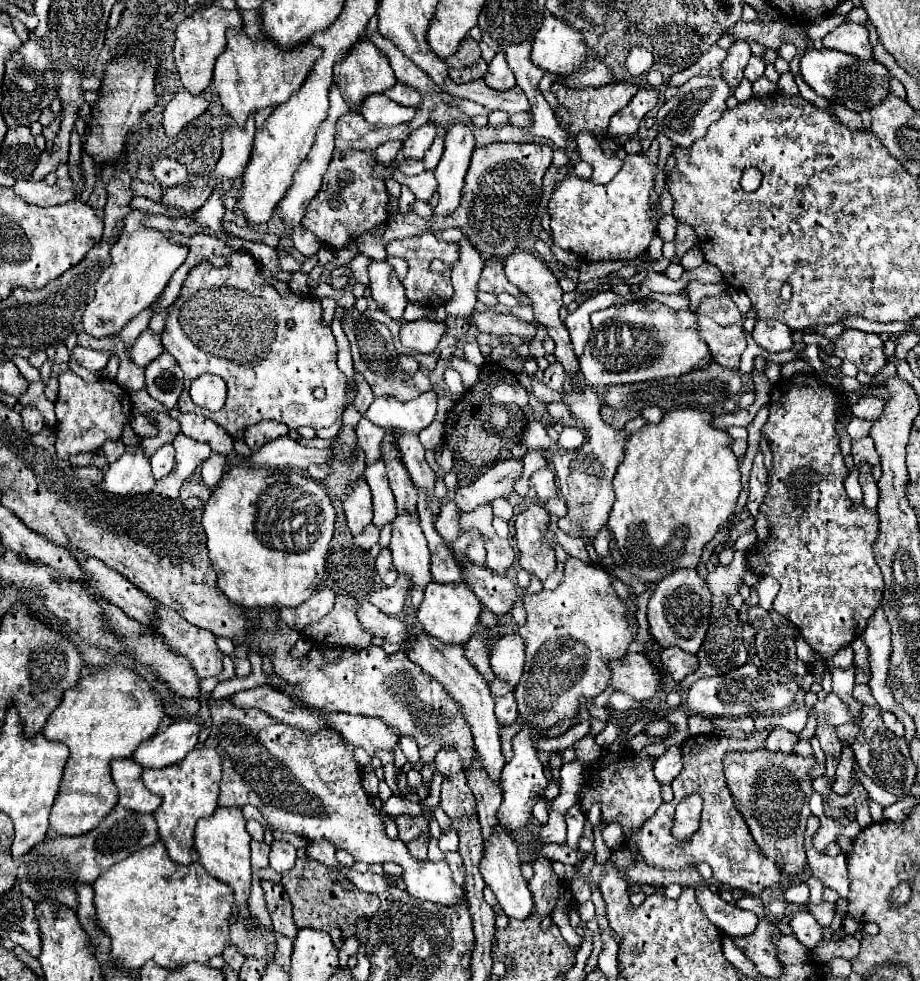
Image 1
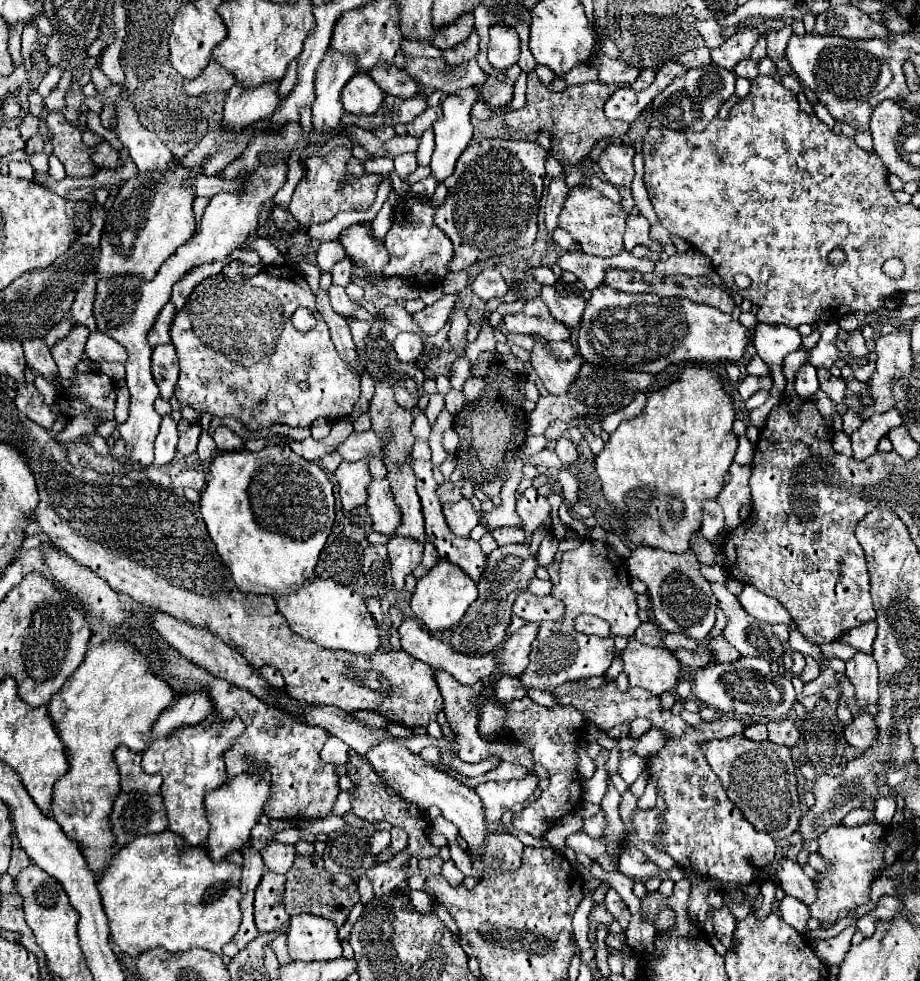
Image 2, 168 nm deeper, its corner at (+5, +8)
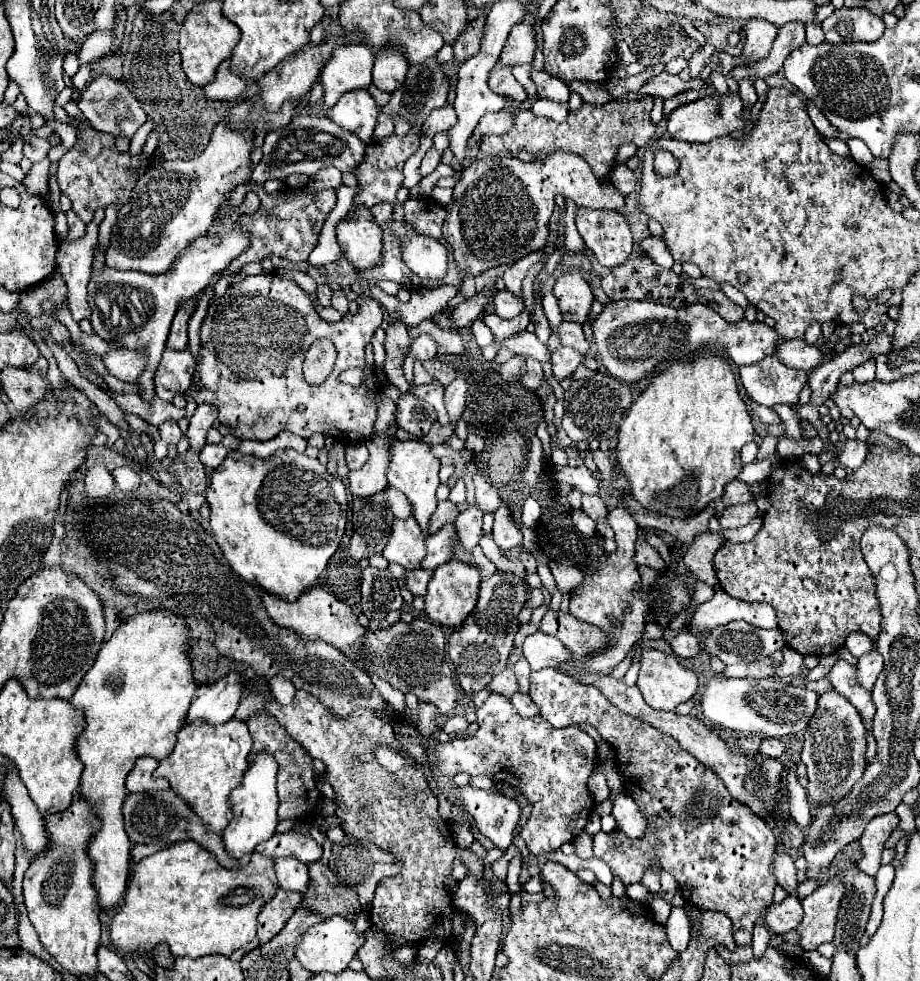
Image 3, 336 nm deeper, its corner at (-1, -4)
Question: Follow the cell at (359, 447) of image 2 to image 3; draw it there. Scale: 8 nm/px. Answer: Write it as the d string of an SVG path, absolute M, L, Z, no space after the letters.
M394 441L392 451L390 451L390 469L388 469L388 485L402 491L410 501L414 509L414 519L426 533L426 525L430 521L430 515L436 509L436 489L440 485L438 471L440 471L440 461L438 457L432 455L430 443L424 441Z

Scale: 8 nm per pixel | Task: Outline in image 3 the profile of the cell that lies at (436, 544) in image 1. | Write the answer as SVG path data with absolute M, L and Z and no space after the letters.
M418 569L418 571L408 571L404 575L404 581L406 581L406 587L412 595L424 595L430 577L432 577L430 569Z

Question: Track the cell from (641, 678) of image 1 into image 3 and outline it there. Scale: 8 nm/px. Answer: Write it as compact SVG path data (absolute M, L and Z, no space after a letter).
M644 649L642 667L640 667L640 675L638 675L638 689L650 707L674 711L680 703L694 697L694 693L698 689L698 679L696 679L696 673L686 671L674 655L666 655L656 649Z

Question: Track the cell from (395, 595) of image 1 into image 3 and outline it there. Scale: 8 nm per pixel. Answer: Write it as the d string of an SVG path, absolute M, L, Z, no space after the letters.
M446 523L438 533L426 537L428 555L426 555L426 561L422 561L422 567L436 567L450 561L454 557L454 551L452 551L454 541L458 541L454 523Z

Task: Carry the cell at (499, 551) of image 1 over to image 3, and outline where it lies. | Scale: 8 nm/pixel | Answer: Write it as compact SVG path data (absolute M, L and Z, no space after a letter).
M502 501L498 511L494 513L492 537L502 551L508 551L522 543L522 531L516 527L516 521L510 517L510 505L506 501Z

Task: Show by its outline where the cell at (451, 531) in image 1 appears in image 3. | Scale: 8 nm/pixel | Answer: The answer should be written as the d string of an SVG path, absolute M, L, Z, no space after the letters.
M470 503L456 519L458 539L460 539L462 547L466 549L466 553L472 553L472 549L478 545L478 541L484 535L482 533L482 517L484 517L484 511L476 503Z

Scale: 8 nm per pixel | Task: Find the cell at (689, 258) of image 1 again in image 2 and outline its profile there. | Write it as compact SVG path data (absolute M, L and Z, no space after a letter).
M630 215L628 217L628 229L626 229L626 235L624 235L626 251L632 251L636 245L645 245L652 252L660 253L664 251L664 247L661 244L650 240L648 233L650 233L650 225L648 225L646 217Z

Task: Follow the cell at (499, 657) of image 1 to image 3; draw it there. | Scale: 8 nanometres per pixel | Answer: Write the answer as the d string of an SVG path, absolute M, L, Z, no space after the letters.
M542 631L526 637L524 641L524 657L528 659L532 669L558 667L562 661L568 661L570 655L570 649L566 649L562 641Z

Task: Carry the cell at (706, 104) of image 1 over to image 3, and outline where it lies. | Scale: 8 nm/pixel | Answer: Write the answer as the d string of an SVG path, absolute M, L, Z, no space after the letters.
M716 93L712 99L698 99L694 103L686 103L668 117L668 133L672 135L672 139L686 141L686 143L708 143L716 137L730 135L732 131L744 129L744 127L746 127L746 121L742 113L742 101L734 93L726 97Z

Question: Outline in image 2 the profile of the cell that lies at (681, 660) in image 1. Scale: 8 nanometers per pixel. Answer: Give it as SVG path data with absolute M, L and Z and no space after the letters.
M668 633L666 637L664 637L664 647L666 649L670 649L672 653L676 651L676 649L688 649L688 651L696 651L696 647L698 647L698 643L696 641L692 641L690 637L684 637L684 633Z

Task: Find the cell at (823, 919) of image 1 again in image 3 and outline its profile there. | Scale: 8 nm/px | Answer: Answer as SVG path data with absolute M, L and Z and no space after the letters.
M774 853L772 855L772 865L774 865L774 877L776 877L778 885L782 885L784 891L788 895L792 895L796 885L798 885L798 881L796 881L796 867L794 867L792 857Z

